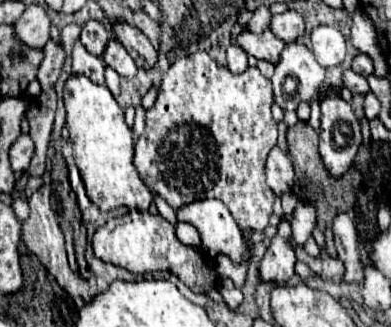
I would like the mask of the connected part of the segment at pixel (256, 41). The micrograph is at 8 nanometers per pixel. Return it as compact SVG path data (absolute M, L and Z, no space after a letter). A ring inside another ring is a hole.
M264 31L262 35L254 35L254 33L240 33L238 35L238 43L240 47L248 53L248 55L254 55L256 59L264 59L264 61L270 61L270 63L278 63L280 61L280 51L286 47L286 41L274 37L268 31Z

